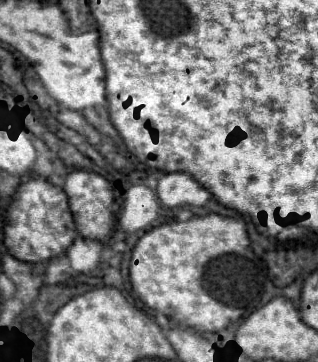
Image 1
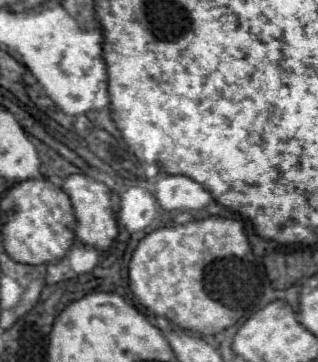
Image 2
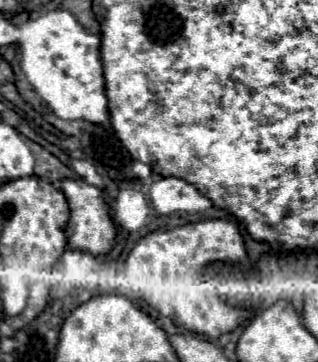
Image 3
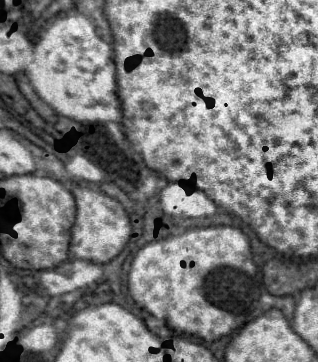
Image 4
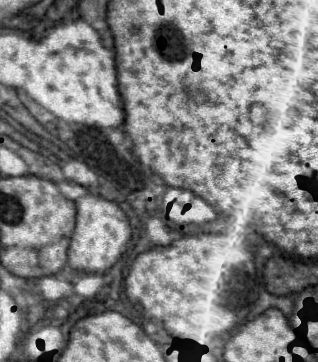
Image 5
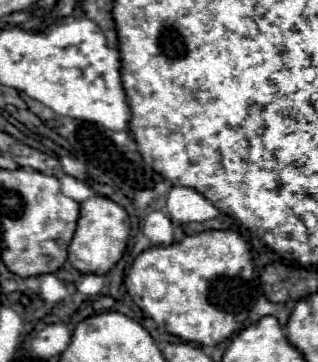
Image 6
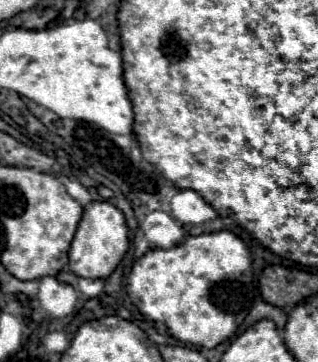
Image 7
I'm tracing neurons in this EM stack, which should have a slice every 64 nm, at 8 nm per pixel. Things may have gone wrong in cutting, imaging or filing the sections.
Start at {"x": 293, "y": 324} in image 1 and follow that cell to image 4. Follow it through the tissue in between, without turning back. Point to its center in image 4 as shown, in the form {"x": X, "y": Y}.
{"x": 266, "y": 348}

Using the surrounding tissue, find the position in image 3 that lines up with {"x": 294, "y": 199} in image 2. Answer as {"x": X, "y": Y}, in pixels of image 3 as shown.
{"x": 289, "y": 199}

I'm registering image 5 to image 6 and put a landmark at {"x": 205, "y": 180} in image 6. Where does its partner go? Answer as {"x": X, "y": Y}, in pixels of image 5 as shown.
{"x": 204, "y": 184}

